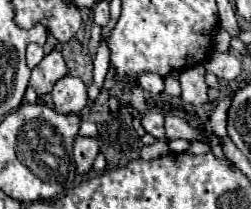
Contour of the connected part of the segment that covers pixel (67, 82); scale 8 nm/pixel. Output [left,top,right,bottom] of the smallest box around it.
[50,75,88,113]

